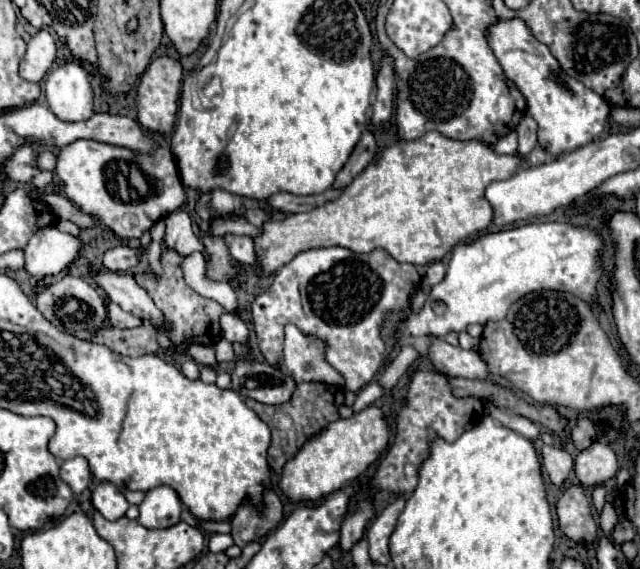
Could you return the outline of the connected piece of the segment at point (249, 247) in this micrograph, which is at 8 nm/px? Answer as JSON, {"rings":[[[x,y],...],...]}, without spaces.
{"rings":[[[225,235],[227,245],[231,255],[235,257],[237,263],[251,267],[255,265],[255,249],[253,249],[253,239],[251,237],[239,237],[239,235]]]}

